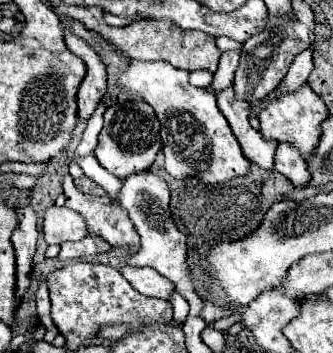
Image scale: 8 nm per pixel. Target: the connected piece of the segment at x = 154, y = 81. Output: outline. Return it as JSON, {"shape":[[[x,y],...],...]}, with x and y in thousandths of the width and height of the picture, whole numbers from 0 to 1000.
{"shape":[[[390,170],[360,221],[360,244],[438,283],[468,312],[486,351],[486,419],[498,442],[492,476],[517,504],[595,504],[619,527],[649,527],[697,504],[727,504],[751,487],[757,465],[733,448],[685,340],[655,312],[649,266],[571,244],[565,204],[547,204],[486,170]]]}

